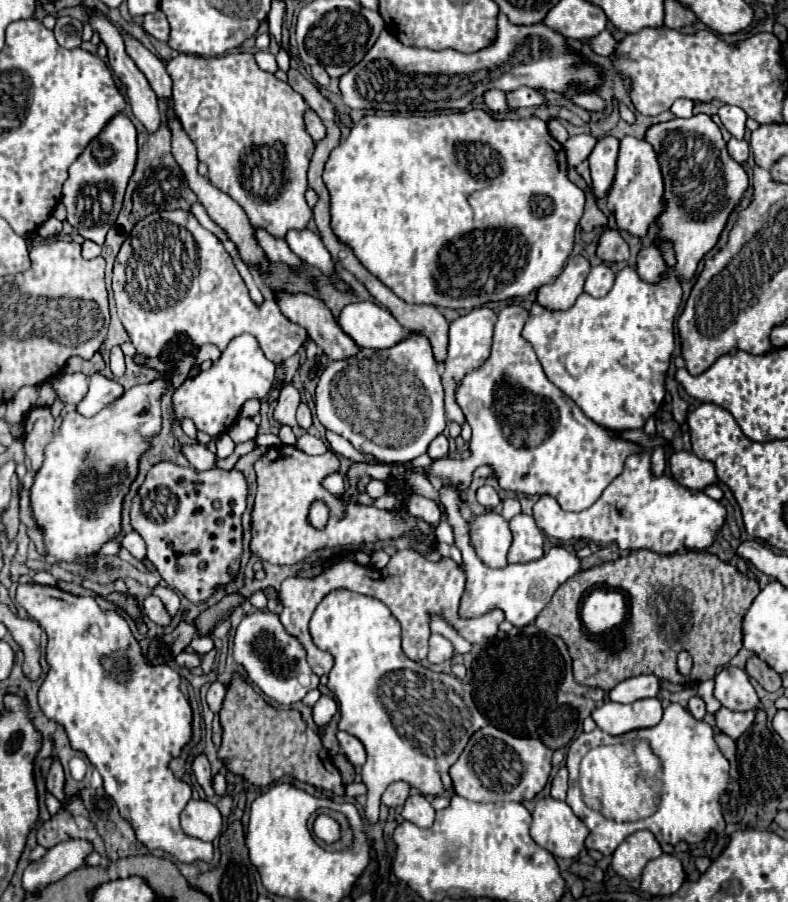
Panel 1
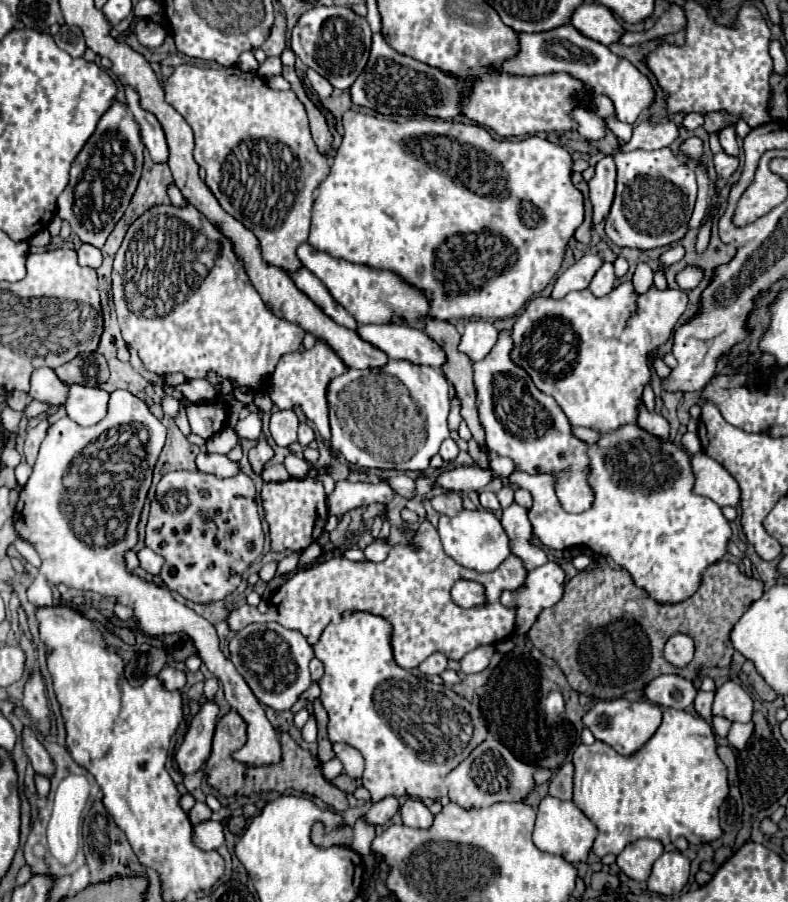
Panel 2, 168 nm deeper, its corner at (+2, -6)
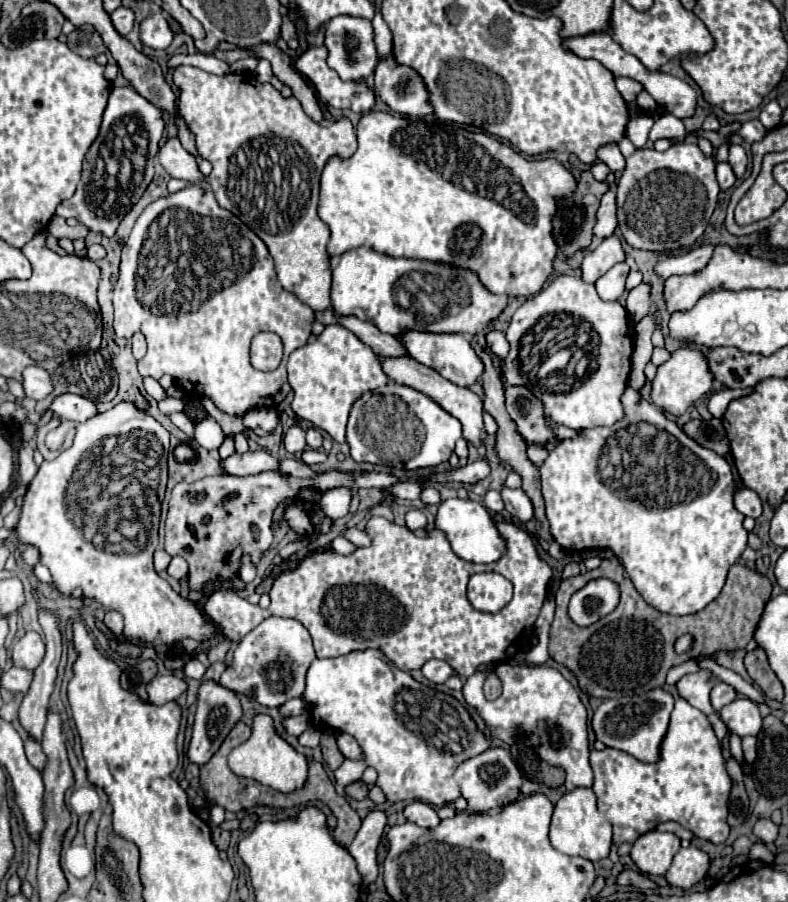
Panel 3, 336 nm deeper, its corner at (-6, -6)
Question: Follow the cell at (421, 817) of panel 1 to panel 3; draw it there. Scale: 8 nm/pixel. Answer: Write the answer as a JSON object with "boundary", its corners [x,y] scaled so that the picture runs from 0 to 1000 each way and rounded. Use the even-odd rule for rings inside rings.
{"boundary":[[[524,888],[522,892],[514,895],[514,908],[529,912],[532,917],[542,917],[542,919],[552,919],[560,910],[552,897],[544,890],[534,890],[534,888]]]}

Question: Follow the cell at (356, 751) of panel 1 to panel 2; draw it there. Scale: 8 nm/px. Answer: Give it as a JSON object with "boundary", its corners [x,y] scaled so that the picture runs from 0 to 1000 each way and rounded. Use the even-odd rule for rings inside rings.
{"boundary":[[[423,824],[423,833],[428,837],[428,841],[435,846],[438,850],[438,857],[448,864],[456,864],[461,859],[461,853],[463,853],[463,844],[461,844],[461,837],[440,826],[440,824]]]}

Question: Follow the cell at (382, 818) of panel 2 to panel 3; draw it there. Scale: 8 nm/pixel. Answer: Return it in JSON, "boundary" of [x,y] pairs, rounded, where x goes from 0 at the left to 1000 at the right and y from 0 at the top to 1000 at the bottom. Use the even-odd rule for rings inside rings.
{"boundary":[[[473,897],[468,904],[461,908],[458,919],[453,921],[448,935],[443,937],[443,946],[451,950],[456,968],[461,972],[461,979],[471,979],[478,972],[478,937],[484,930],[484,924],[491,915],[491,901]]]}

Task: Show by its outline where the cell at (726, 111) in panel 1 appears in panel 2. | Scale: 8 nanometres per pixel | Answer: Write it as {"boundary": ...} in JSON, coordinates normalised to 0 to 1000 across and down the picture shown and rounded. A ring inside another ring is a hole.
{"boundary":[[[923,141],[912,147],[912,156],[915,156],[915,163],[923,172],[930,172],[930,174],[938,174],[938,161],[935,161],[935,150],[933,150],[933,141]]]}

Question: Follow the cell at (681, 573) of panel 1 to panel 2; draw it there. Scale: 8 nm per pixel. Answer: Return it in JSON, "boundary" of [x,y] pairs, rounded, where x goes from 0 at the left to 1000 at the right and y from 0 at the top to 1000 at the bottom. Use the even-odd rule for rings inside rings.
{"boundary":[[[755,615],[755,629],[750,633],[735,633],[725,644],[720,644],[712,666],[697,675],[689,675],[669,704],[689,726],[704,731],[707,737],[714,739],[722,759],[732,768],[742,768],[758,775],[783,775],[798,768],[813,768],[819,759],[824,759],[841,746],[857,746],[872,753],[882,753],[890,739],[923,739],[933,722],[925,711],[925,702],[940,686],[940,682],[951,675],[951,671],[966,660],[968,644],[943,637],[933,624],[910,622],[907,626],[897,629],[892,649],[887,651],[887,657],[882,657],[882,662],[874,662],[862,671],[839,671],[826,666],[816,653],[806,651],[801,637],[793,631],[775,631],[768,620],[760,620],[760,615]],[[859,702],[872,702],[882,711],[882,728],[867,742],[849,737],[849,733],[841,728],[841,715],[852,704]]]}

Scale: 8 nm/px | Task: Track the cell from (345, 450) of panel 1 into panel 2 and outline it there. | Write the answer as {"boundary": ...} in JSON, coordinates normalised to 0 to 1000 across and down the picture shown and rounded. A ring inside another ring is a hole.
{"boundary":[[[402,376],[402,380],[395,387],[372,389],[354,398],[352,409],[344,418],[344,429],[339,431],[339,436],[354,453],[372,453],[374,449],[379,449],[385,453],[387,462],[402,473],[406,483],[412,489],[418,489],[420,478],[418,478],[418,471],[412,471],[412,469],[418,469],[415,427],[420,420],[425,420],[440,411],[443,411],[443,407],[430,398],[430,394],[410,376]]]}

